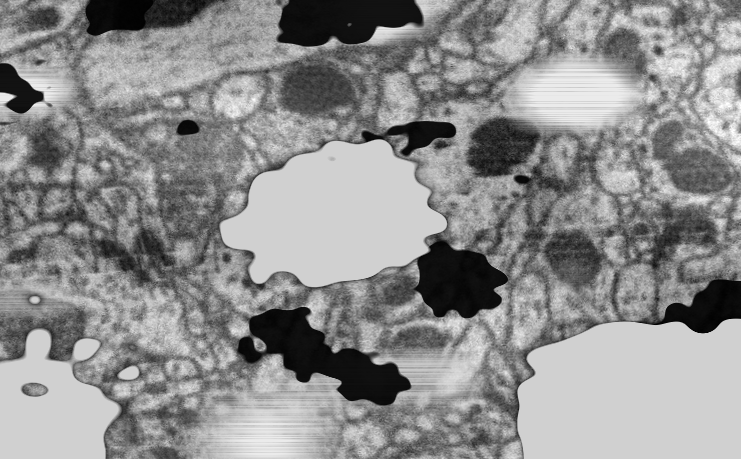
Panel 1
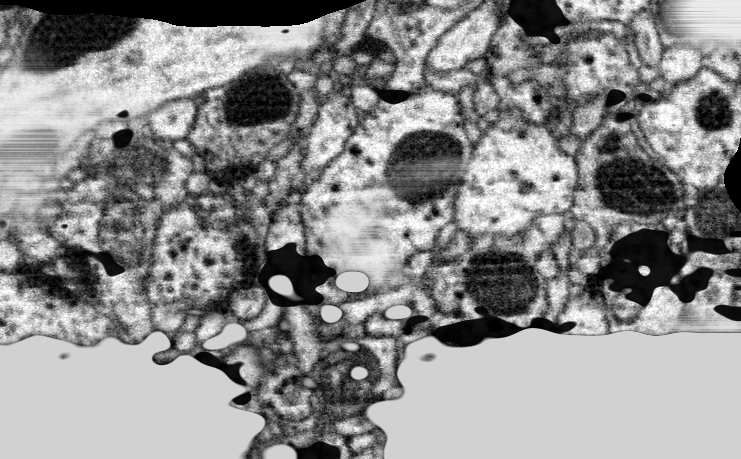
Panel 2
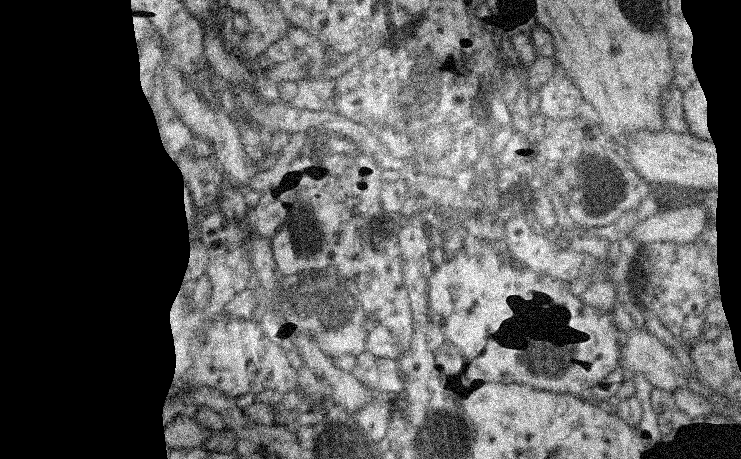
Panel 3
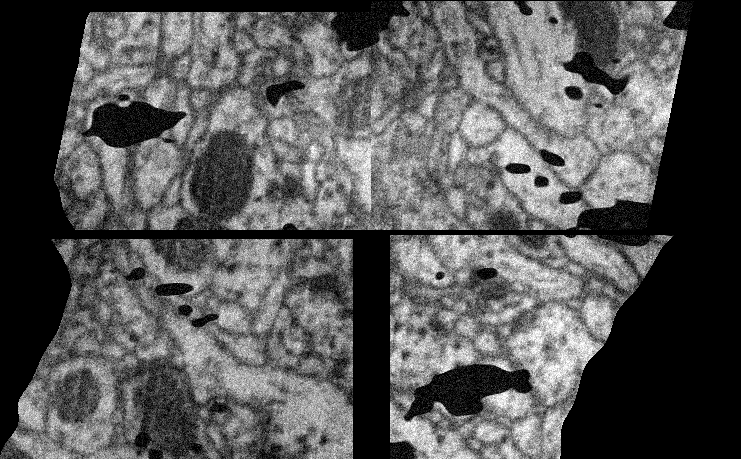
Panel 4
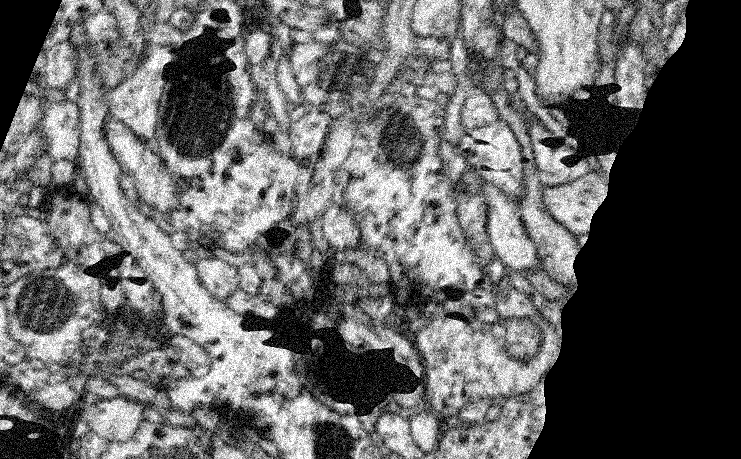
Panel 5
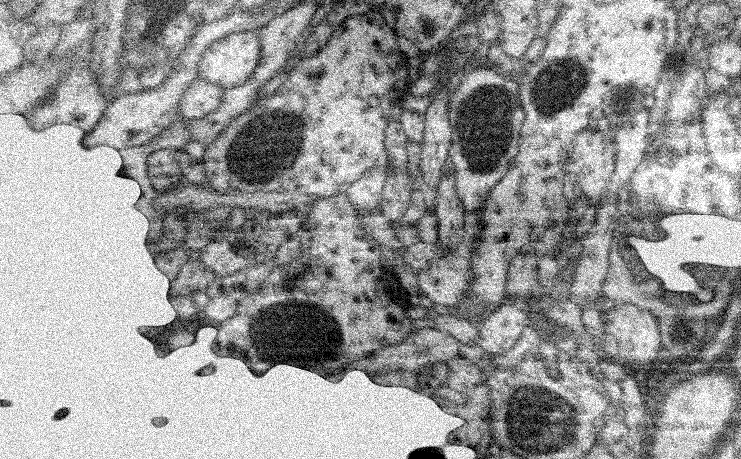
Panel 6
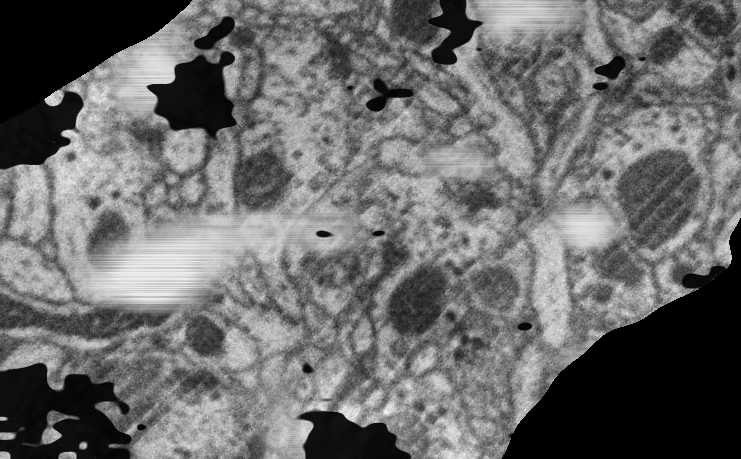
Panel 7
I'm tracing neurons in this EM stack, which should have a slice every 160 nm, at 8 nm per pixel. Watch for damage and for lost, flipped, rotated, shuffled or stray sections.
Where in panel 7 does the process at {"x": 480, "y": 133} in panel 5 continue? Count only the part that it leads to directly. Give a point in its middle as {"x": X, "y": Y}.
{"x": 184, "y": 147}

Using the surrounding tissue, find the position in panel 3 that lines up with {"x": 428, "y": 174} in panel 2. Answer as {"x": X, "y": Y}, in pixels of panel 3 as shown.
{"x": 539, "y": 358}

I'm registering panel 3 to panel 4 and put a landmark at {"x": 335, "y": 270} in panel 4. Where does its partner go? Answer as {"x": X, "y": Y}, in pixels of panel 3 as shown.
{"x": 468, "y": 273}

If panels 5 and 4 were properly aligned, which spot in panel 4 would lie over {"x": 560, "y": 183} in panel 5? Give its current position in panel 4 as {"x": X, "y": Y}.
{"x": 579, "y": 172}

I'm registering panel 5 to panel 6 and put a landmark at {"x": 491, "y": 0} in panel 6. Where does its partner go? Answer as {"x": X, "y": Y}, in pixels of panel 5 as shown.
{"x": 435, "y": 429}

